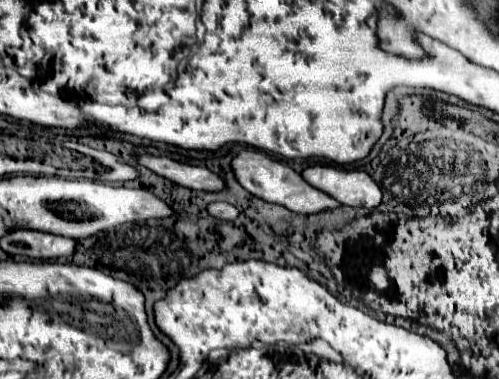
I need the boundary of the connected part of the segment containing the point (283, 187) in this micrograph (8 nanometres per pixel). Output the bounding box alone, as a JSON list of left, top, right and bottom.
[232,150,340,214]

